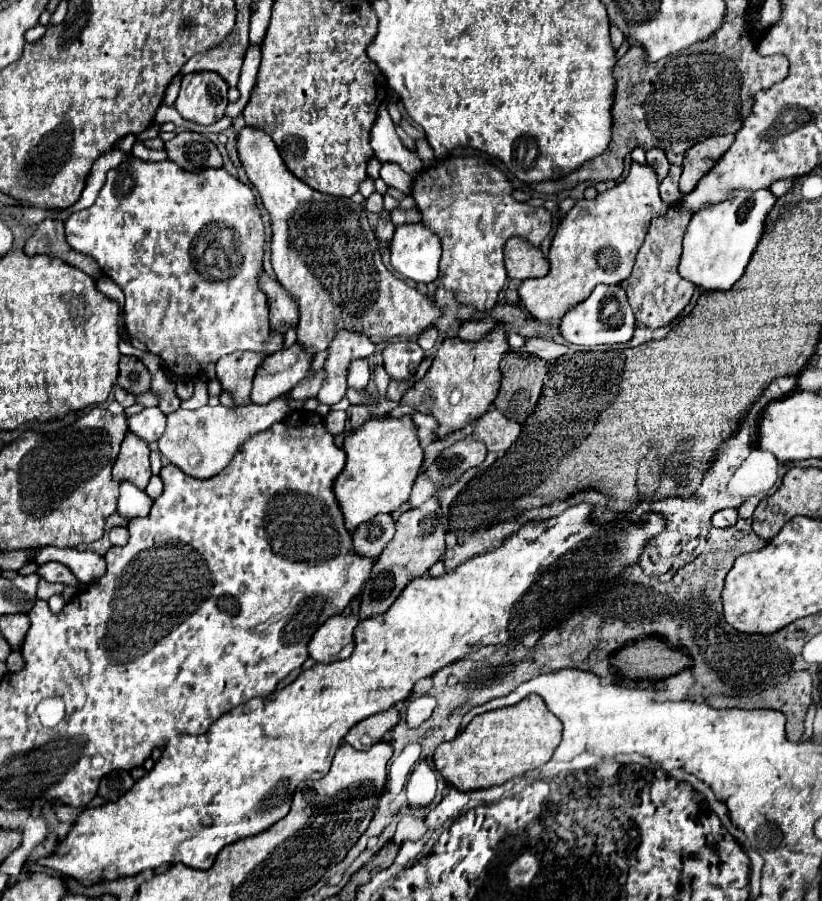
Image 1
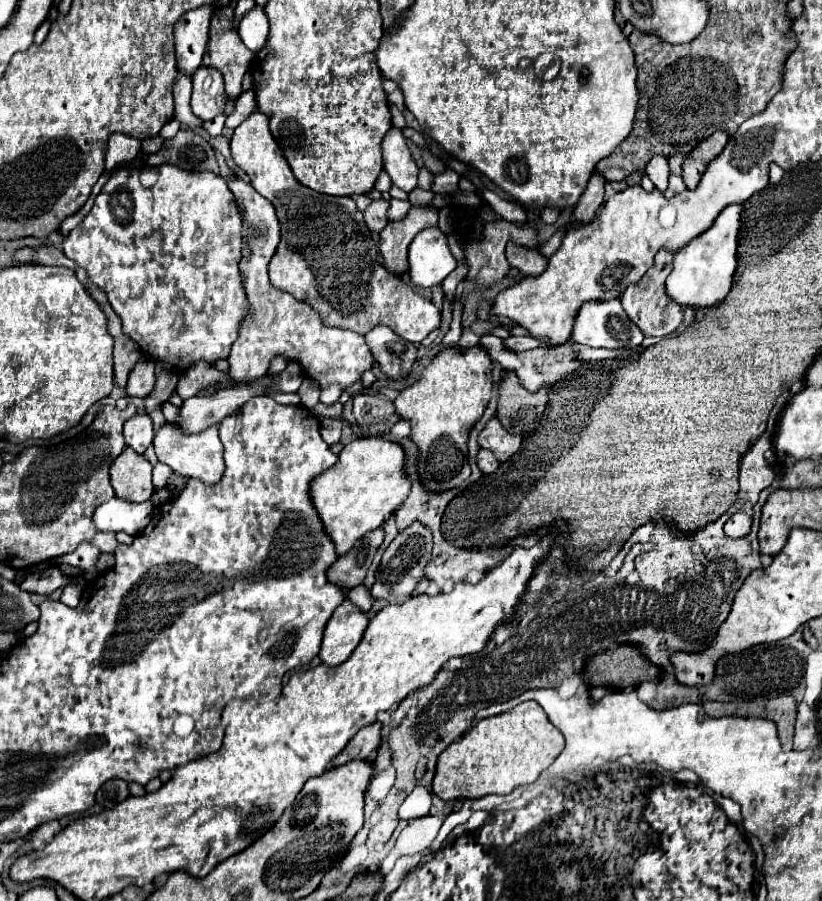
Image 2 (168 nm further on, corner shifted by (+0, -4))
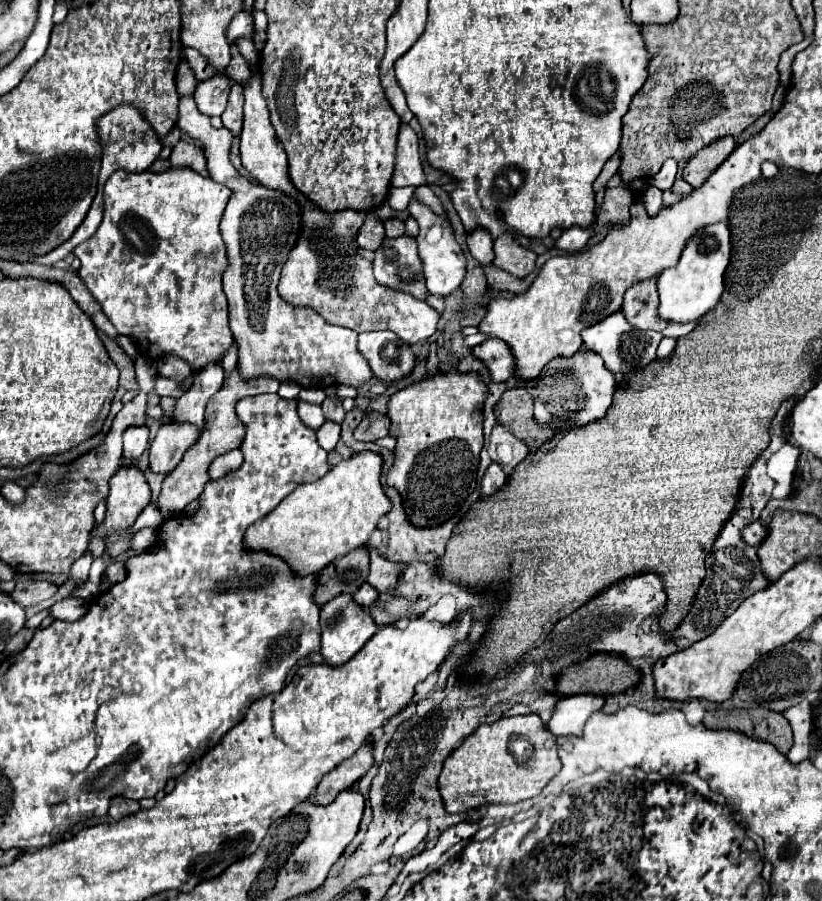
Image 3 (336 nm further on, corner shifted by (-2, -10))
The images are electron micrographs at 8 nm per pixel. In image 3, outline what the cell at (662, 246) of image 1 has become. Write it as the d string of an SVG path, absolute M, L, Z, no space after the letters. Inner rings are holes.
M651 278L651 280L643 280L643 282L631 286L625 292L621 312L625 314L627 322L635 328L663 332L667 322L657 316L659 294L657 294L655 282L657 282L657 278Z

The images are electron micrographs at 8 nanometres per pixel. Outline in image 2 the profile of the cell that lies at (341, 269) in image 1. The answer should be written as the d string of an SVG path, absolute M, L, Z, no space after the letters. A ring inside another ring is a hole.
M255 110L245 122L235 128L235 134L231 138L231 154L235 164L249 176L251 186L275 206L281 224L281 242L269 264L269 278L275 288L307 302L315 312L319 312L323 324L353 330L357 334L367 334L375 326L387 326L401 338L413 344L421 344L429 332L439 328L441 312L435 308L435 304L415 294L399 276L387 272L381 266L377 244L373 242L363 214L357 210L355 202L351 198L325 196L299 184L269 132L269 118L265 114Z

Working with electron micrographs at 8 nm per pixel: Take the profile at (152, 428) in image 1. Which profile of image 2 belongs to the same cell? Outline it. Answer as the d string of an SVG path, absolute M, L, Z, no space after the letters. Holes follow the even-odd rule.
M137 414L131 420L125 422L123 436L127 446L131 446L135 452L143 454L151 442L153 442L153 422L147 414Z

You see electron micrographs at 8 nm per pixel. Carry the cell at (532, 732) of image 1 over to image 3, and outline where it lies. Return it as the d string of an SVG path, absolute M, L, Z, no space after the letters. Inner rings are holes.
M537 714L511 716L483 724L463 740L445 760L439 776L439 792L449 814L485 804L515 804L541 794L559 770L561 760L557 756L555 736L545 730L543 720Z

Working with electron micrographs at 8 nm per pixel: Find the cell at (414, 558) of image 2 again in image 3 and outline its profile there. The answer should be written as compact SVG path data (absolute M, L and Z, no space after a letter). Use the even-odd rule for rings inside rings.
M367 544L369 550L369 576L367 582L377 590L377 592L389 592L397 588L397 576L401 574L401 566L385 560L379 556L379 552Z

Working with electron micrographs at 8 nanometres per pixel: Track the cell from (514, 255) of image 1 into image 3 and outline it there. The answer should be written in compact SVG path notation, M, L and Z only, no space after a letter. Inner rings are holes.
M509 232L501 234L495 242L493 242L493 250L495 250L495 260L493 264L499 266L501 270L513 274L515 278L525 278L535 270L535 260L537 254L525 246L521 246L515 236L511 236Z

